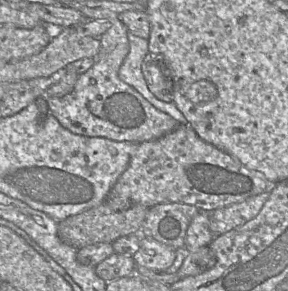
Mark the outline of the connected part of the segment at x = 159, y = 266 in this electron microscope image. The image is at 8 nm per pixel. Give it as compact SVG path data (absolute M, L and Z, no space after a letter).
M141 237L139 249L132 257L137 266L166 271L175 260L176 249L152 238Z

